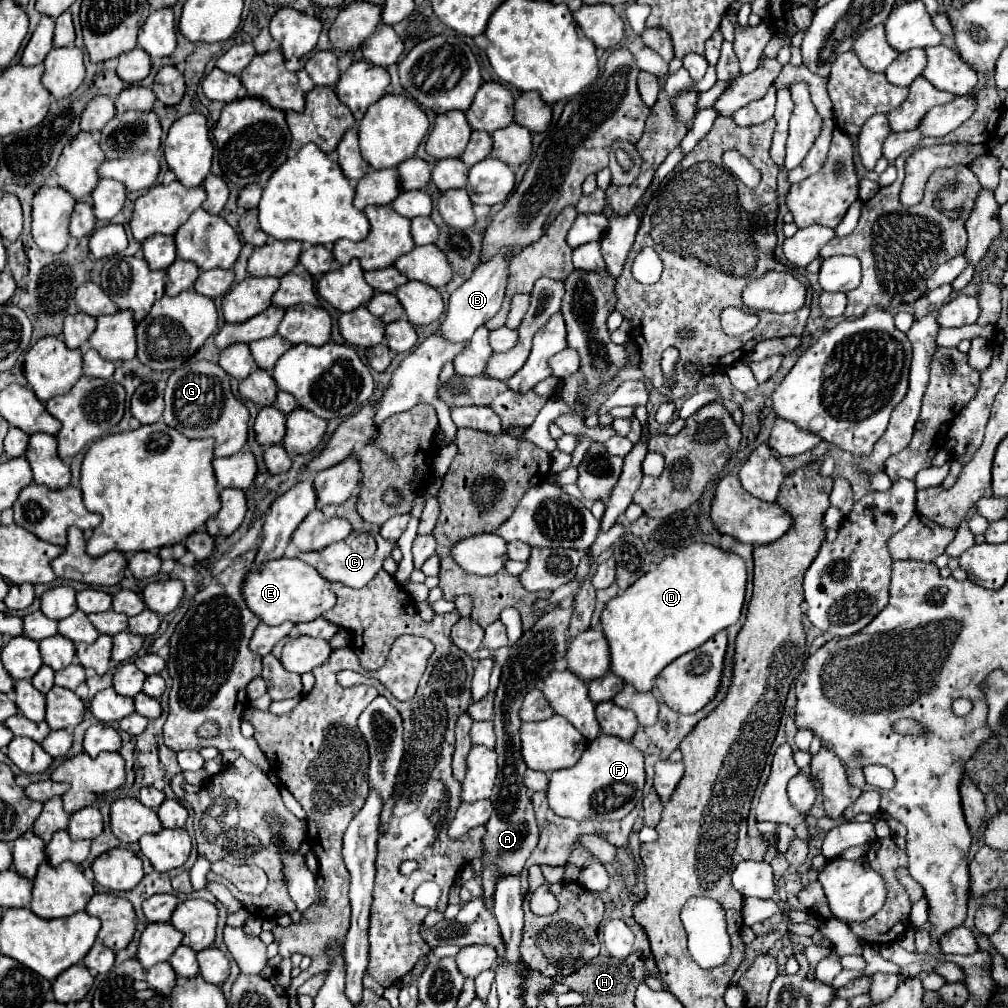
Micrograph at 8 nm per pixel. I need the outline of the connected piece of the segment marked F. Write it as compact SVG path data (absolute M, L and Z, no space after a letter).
M601 733L595 741L587 745L577 765L551 773L547 799L549 807L559 817L571 817L577 821L583 819L613 821L623 819L643 797L643 783L645 783L643 753L619 737Z

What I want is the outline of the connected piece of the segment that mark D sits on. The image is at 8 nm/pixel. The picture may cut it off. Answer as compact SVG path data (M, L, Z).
M693 543L665 557L623 595L613 597L601 615L611 647L611 671L637 691L651 691L653 679L663 667L737 623L745 599L745 579L743 559L715 545Z

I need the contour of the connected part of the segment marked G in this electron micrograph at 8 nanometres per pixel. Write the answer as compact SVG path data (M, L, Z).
M187 361L175 369L165 387L163 421L189 439L215 439L215 457L243 449L249 433L249 409L233 395L229 375L213 361Z

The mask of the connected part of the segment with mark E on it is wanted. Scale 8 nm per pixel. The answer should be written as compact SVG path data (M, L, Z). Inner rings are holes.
M289 557L273 559L263 563L259 569L253 569L251 575L247 575L247 583L243 583L243 595L251 611L257 611L261 621L267 625L281 625L283 621L313 621L329 611L337 601L335 593L329 589L329 581L323 579L317 569L309 567L301 559Z

